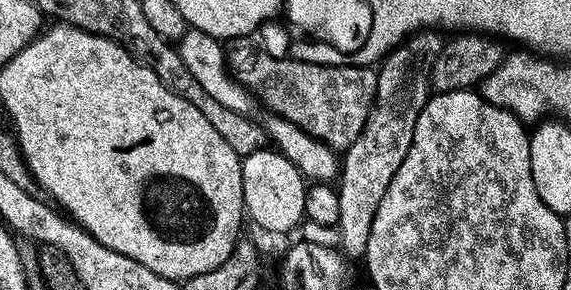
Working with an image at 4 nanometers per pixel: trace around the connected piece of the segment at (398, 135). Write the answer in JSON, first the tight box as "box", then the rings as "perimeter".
{"box":[337,31,444,258],"perimeter":[[[416,31],[406,39],[399,42],[382,61],[378,62],[375,78],[377,79],[377,91],[375,102],[371,104],[369,119],[352,143],[341,157],[341,172],[337,177],[337,190],[340,197],[340,221],[338,248],[348,258],[362,258],[367,252],[369,243],[369,231],[373,227],[373,215],[385,199],[385,191],[389,191],[389,183],[393,183],[393,175],[397,175],[397,167],[409,155],[409,147],[413,143],[413,131],[417,127],[417,119],[425,107],[428,97],[432,96],[429,72],[433,70],[434,60],[441,54],[444,38],[439,38],[435,31]]]}

